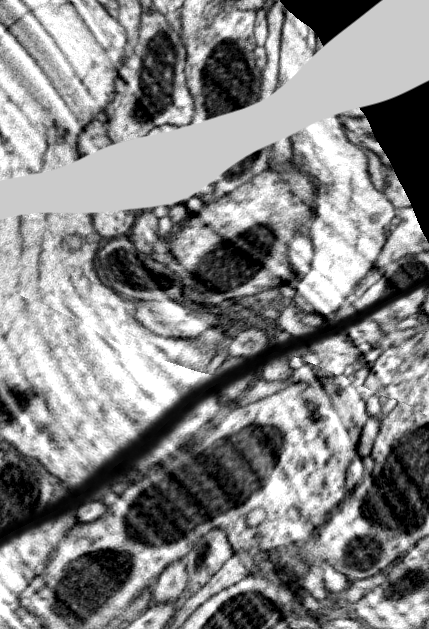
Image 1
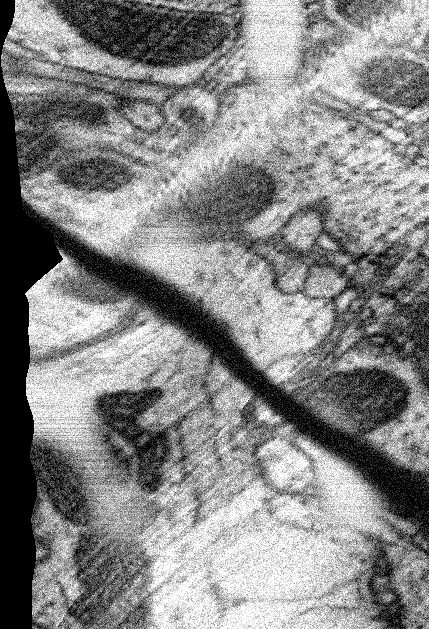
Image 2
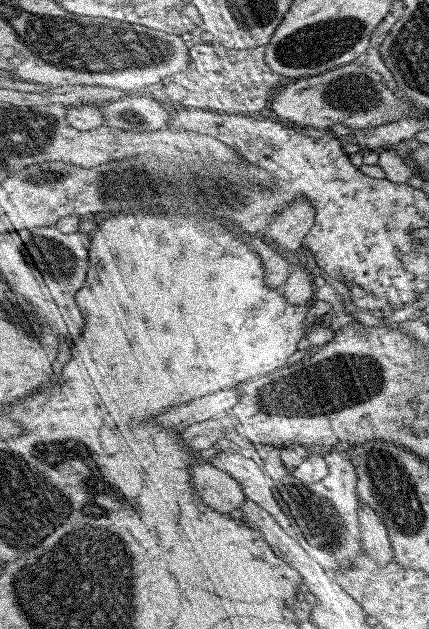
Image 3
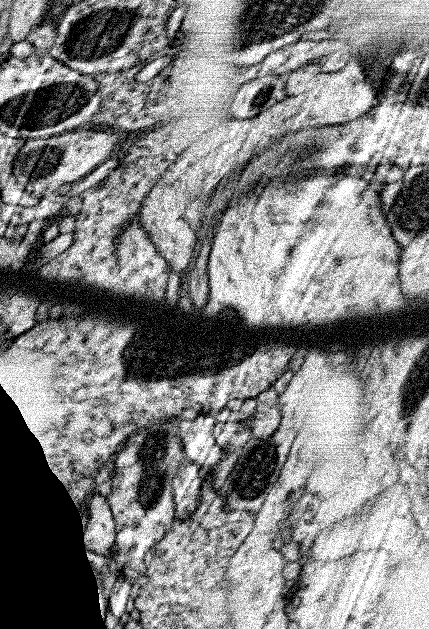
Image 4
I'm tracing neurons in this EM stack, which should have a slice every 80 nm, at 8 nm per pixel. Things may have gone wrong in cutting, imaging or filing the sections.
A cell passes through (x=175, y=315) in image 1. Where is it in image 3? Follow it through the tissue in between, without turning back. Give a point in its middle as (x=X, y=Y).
(x=187, y=415)

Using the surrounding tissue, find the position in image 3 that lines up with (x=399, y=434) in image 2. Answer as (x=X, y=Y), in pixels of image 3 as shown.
(x=377, y=409)

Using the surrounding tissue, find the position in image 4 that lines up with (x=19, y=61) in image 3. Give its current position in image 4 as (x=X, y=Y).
(x=339, y=6)

